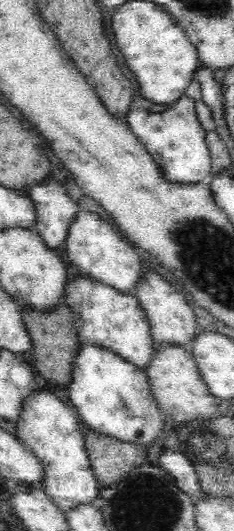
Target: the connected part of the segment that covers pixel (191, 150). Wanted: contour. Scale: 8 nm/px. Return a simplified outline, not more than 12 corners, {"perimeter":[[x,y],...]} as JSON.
{"perimeter":[[183,95],[124,117],[174,183],[208,182],[212,160]]}

